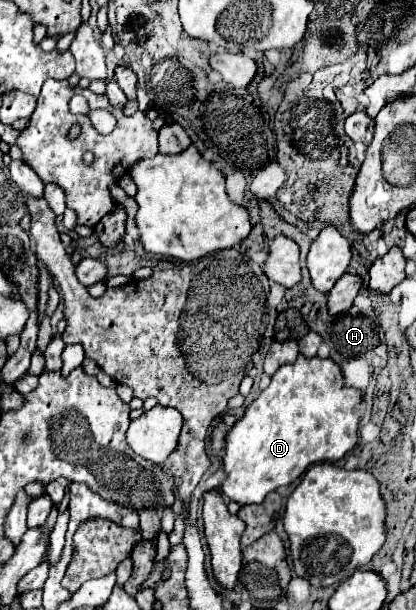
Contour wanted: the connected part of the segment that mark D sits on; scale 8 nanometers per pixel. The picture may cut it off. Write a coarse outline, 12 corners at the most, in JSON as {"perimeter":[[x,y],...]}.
{"perimeter":[[330,357],[282,365],[232,427],[240,505],[356,445],[362,391]]}

